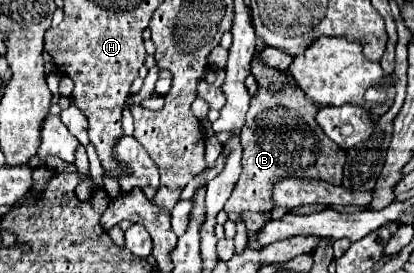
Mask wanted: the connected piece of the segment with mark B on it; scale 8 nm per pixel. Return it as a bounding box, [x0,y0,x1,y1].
[225,37,345,249]

